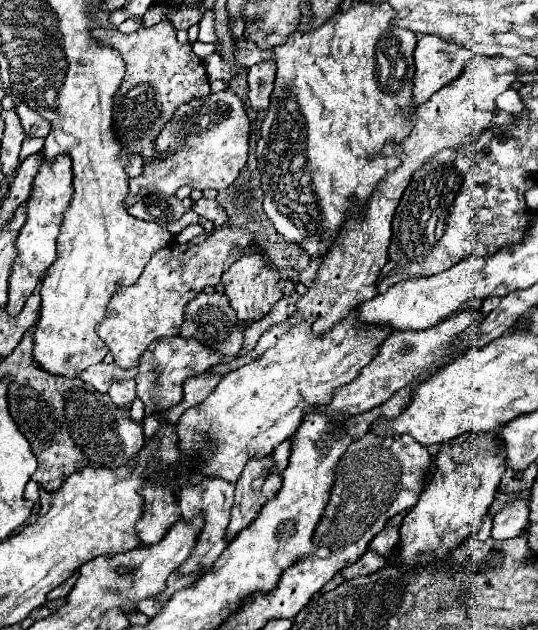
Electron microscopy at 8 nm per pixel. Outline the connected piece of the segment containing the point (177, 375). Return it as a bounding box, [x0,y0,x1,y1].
[136,335,220,415]

